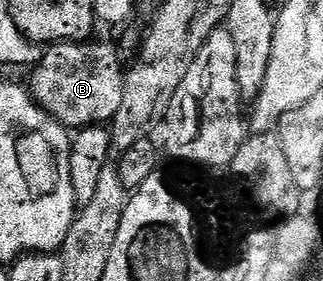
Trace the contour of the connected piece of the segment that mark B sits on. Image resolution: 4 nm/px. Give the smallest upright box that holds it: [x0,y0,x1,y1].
[26,41,125,129]

